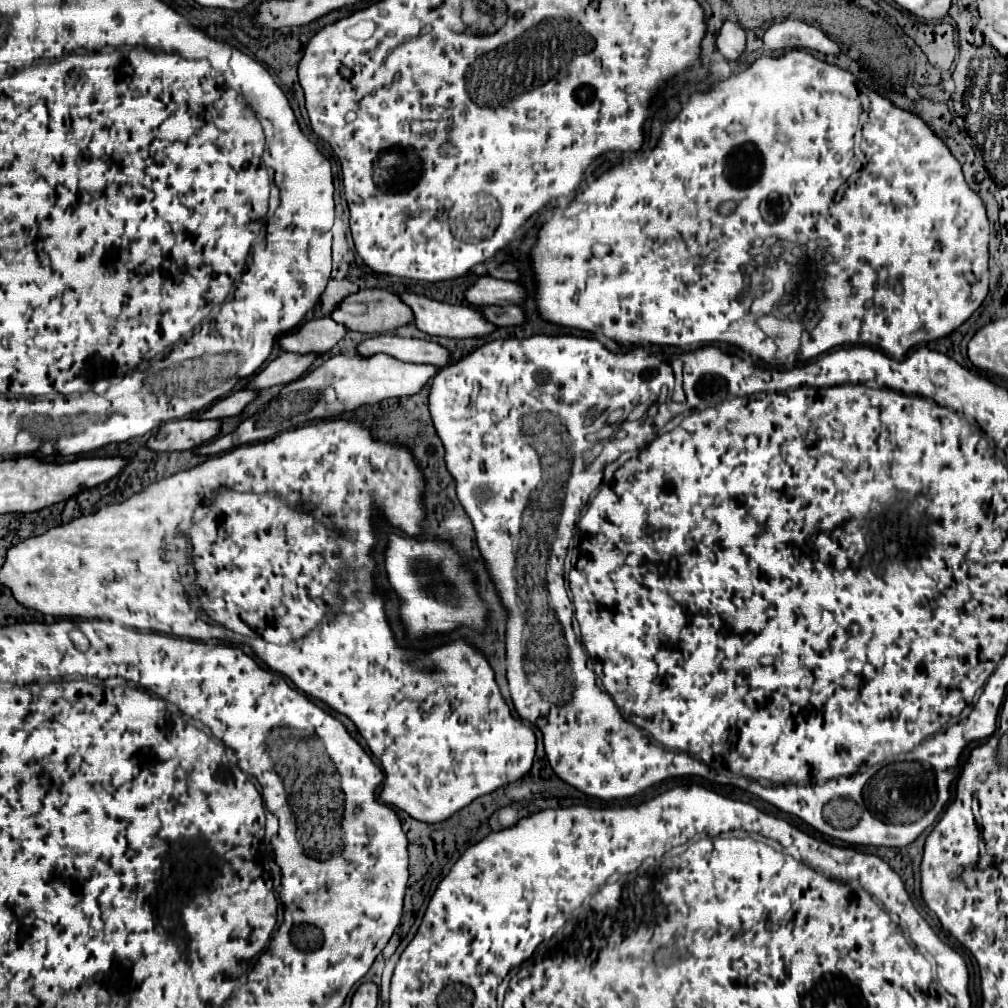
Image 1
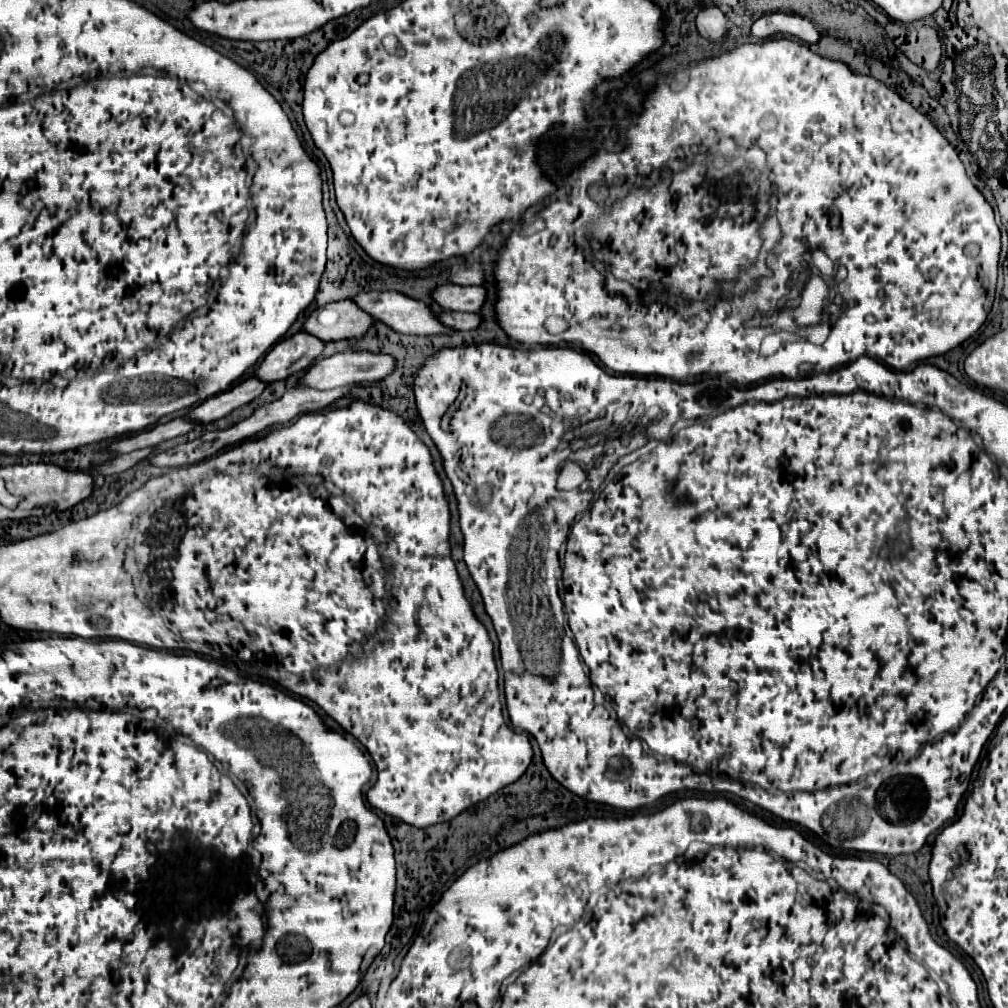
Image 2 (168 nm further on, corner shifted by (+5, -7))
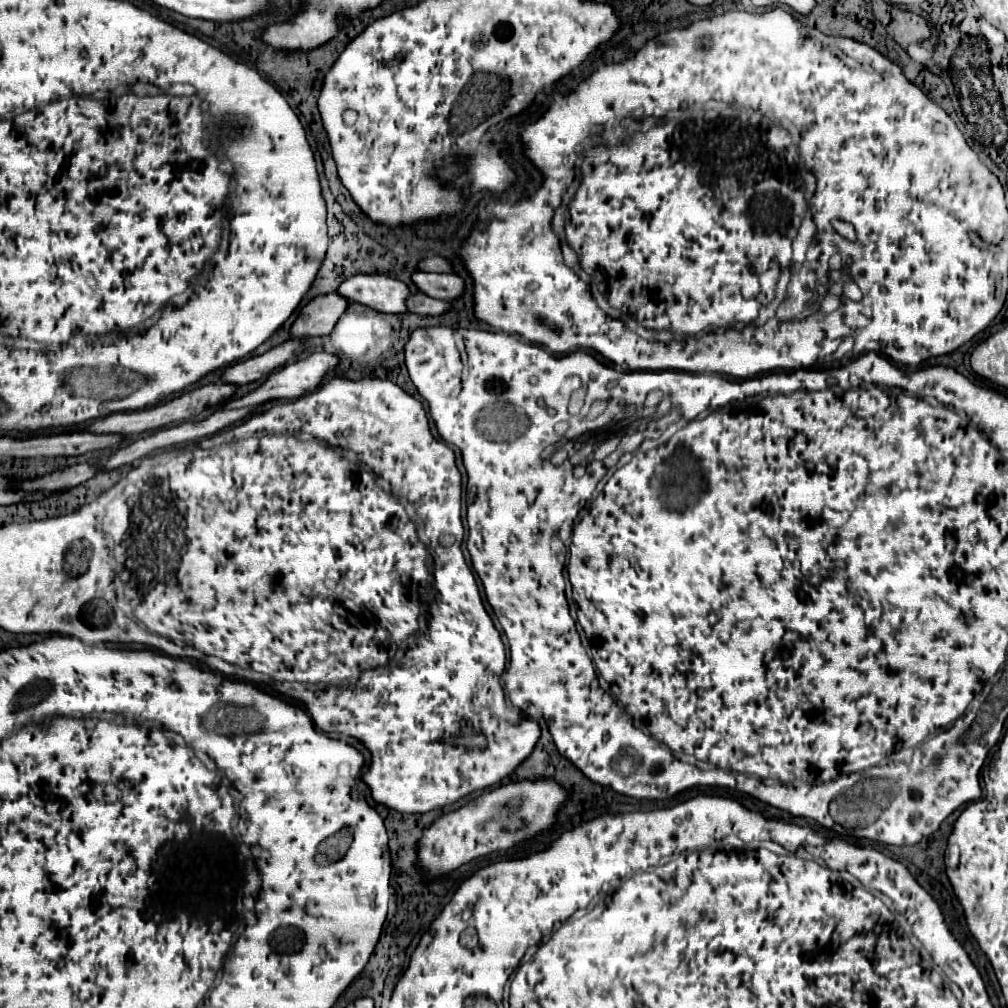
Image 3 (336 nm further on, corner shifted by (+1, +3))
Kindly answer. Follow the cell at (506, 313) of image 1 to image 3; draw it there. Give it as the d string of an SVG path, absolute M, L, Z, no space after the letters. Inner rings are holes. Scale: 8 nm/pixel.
M415 293L407 297L407 309L417 315L441 315L449 309L447 303L427 297L425 293Z

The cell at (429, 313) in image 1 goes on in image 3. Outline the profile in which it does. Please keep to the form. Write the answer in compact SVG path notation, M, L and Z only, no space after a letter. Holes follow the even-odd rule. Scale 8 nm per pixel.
M353 275L347 277L335 293L381 313L405 313L409 287L387 275Z

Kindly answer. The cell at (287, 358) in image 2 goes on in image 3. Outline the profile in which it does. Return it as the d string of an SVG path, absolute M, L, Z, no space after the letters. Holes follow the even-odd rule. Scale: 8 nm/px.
M291 339L283 345L273 347L271 351L259 355L259 357L251 357L247 361L239 361L231 367L225 369L221 381L223 383L231 383L231 385L245 385L257 379L267 377L273 369L281 367L287 363L287 359L291 359L293 355L297 355L301 351L301 347L305 347L299 339Z

